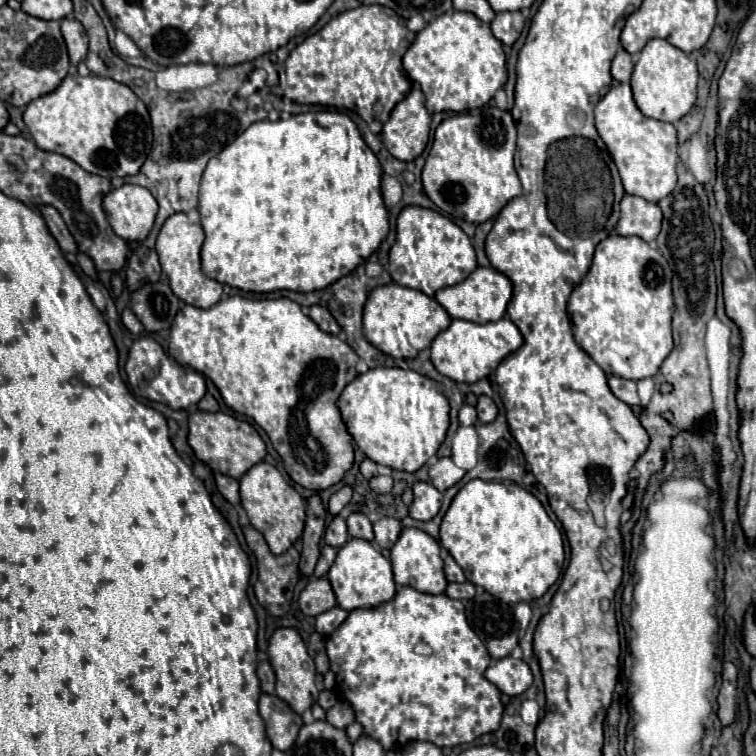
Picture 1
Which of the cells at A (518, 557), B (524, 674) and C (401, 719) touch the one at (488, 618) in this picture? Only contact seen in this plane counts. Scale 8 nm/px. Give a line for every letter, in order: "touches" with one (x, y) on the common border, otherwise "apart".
A: touches (494, 596)
B: touches (501, 657)
C: touches (476, 633)

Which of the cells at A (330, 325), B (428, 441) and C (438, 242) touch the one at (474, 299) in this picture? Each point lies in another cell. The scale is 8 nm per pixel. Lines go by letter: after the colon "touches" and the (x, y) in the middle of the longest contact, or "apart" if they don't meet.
A: apart
B: apart
C: touches (456, 282)

